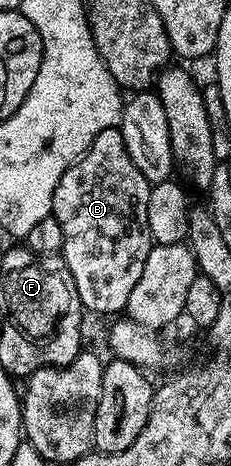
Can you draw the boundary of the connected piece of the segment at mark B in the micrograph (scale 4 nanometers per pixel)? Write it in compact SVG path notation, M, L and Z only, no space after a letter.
M120 126L103 129L103 133L91 141L85 154L63 173L55 189L52 215L63 229L60 258L64 259L71 277L75 277L75 289L86 312L117 317L125 311L131 289L135 289L135 281L139 281L139 273L143 273L143 265L147 265L147 257L155 246L147 223L150 188L147 177L139 173L135 161L131 161L131 153L127 153Z

